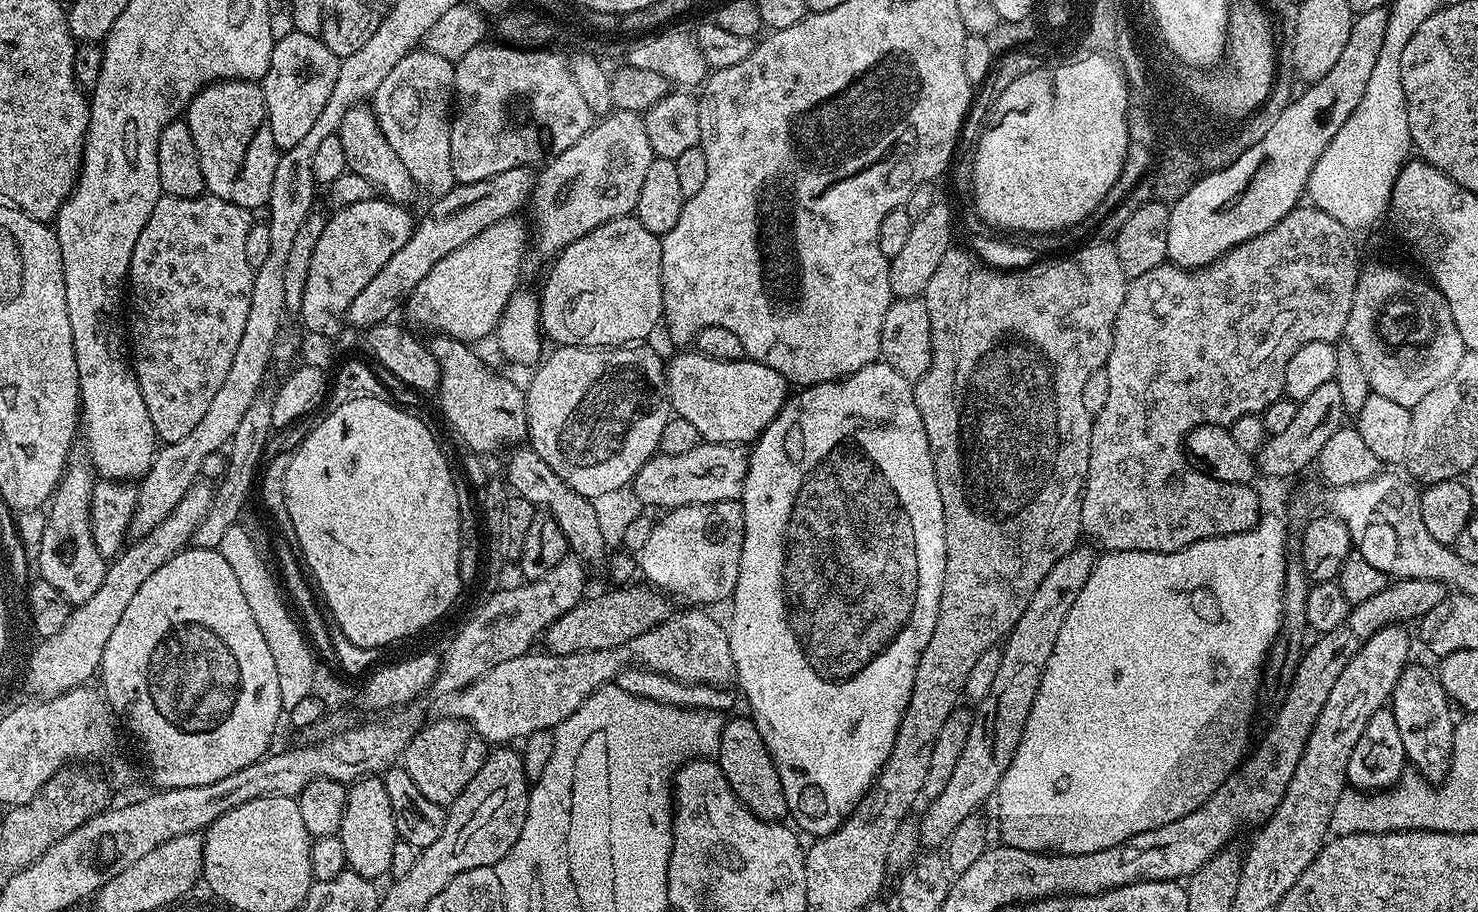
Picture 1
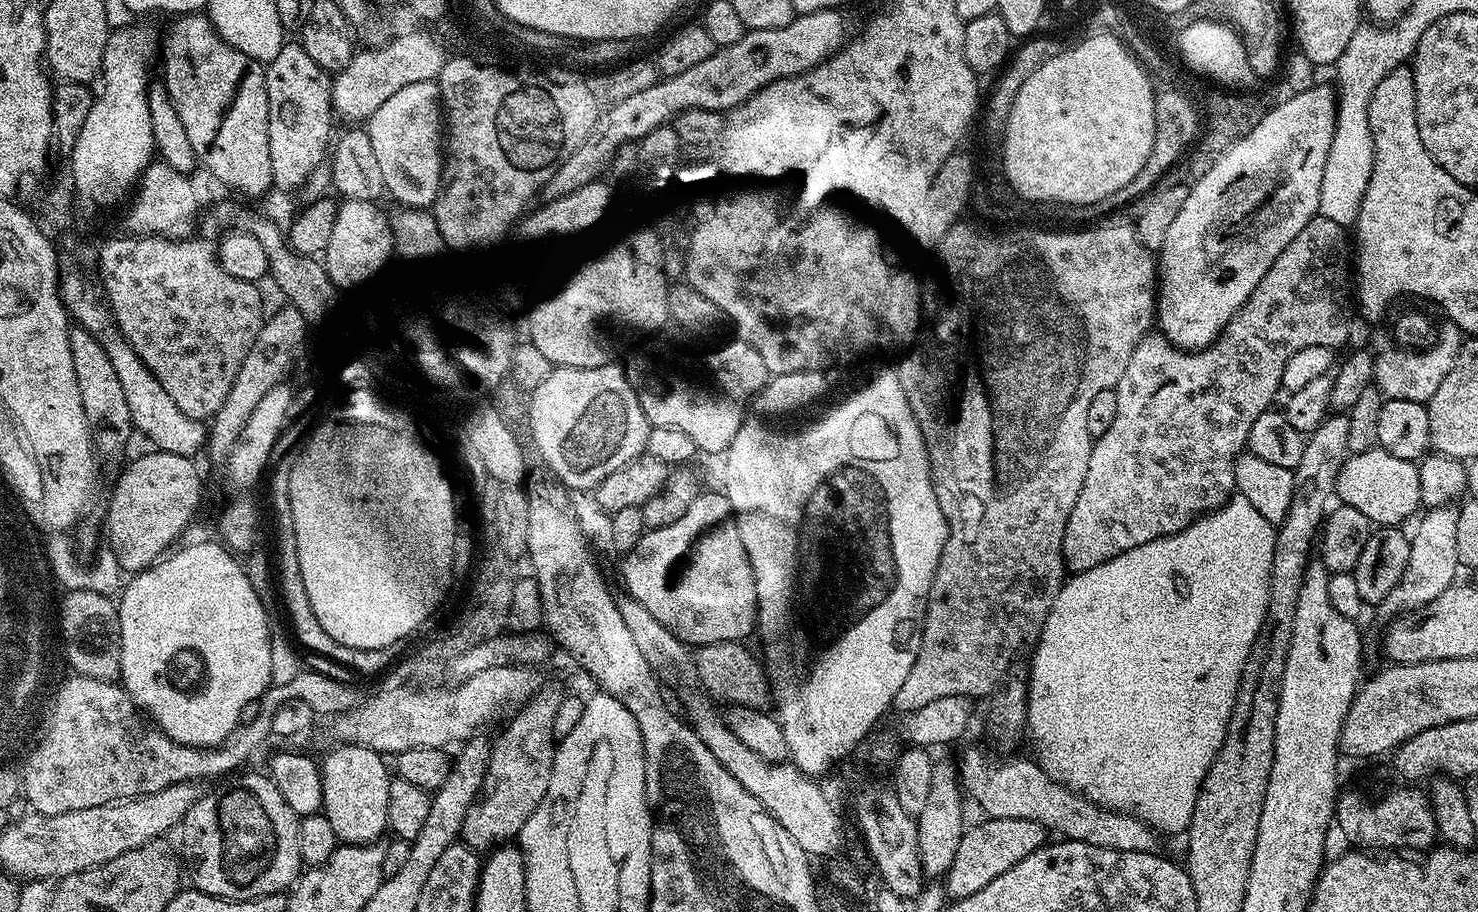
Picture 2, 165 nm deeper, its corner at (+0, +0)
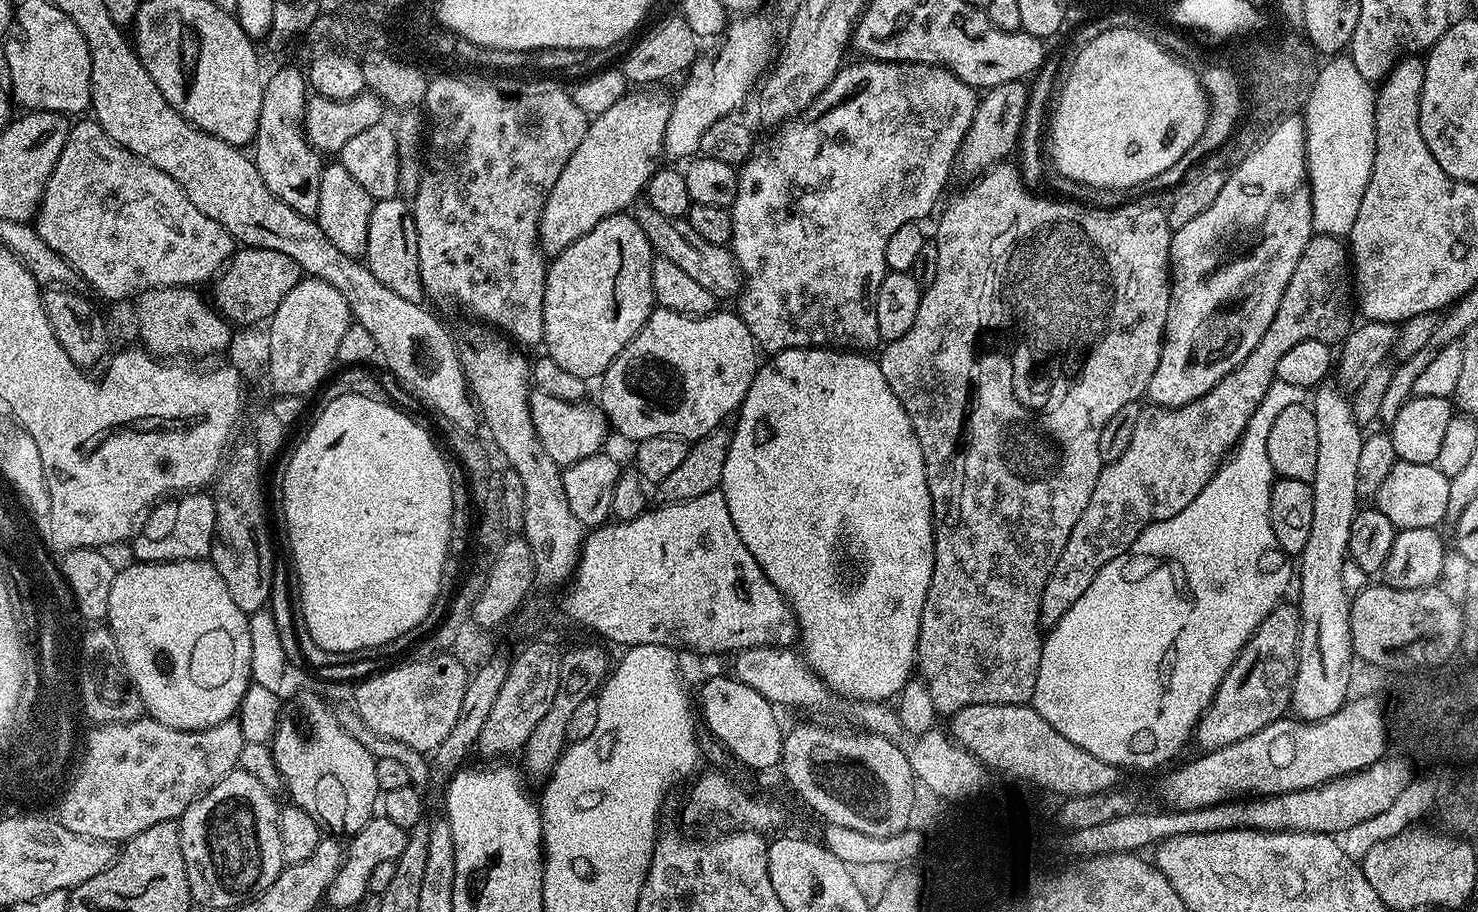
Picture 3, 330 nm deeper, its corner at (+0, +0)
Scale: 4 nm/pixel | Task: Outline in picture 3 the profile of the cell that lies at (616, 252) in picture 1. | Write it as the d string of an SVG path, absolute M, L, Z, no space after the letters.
M635 215L608 216L547 265L543 351L562 370L589 382L603 377L654 310L654 249Z

